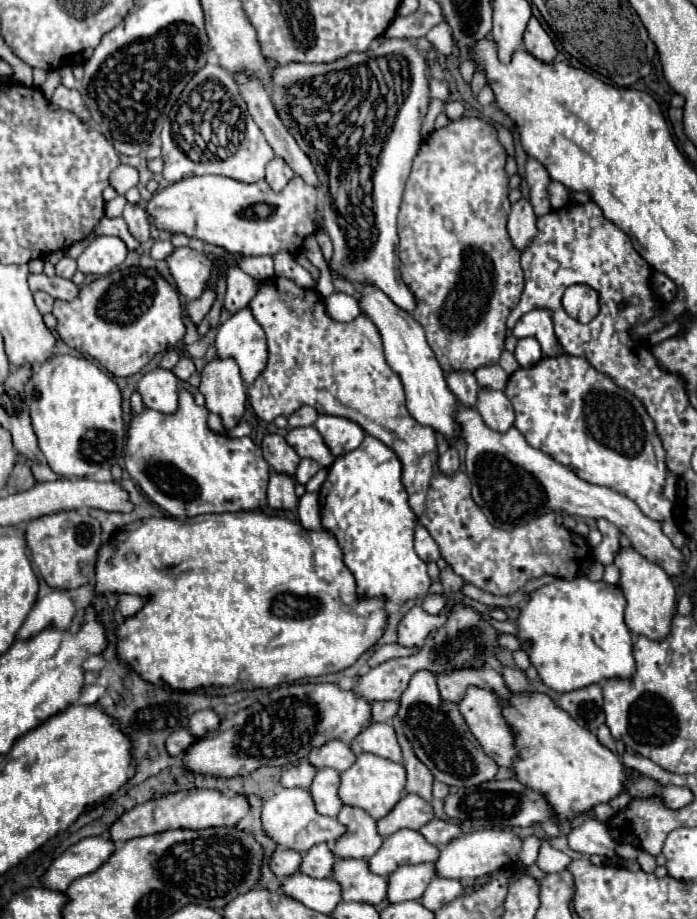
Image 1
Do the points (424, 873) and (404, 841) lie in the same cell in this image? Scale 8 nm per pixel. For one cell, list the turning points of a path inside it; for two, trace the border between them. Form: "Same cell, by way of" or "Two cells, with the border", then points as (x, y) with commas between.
Two cells, with the border (388, 878), (392, 873), (394, 873), (394, 871), (396, 871), (396, 869), (399, 869), (400, 867), (409, 864), (435, 862)

